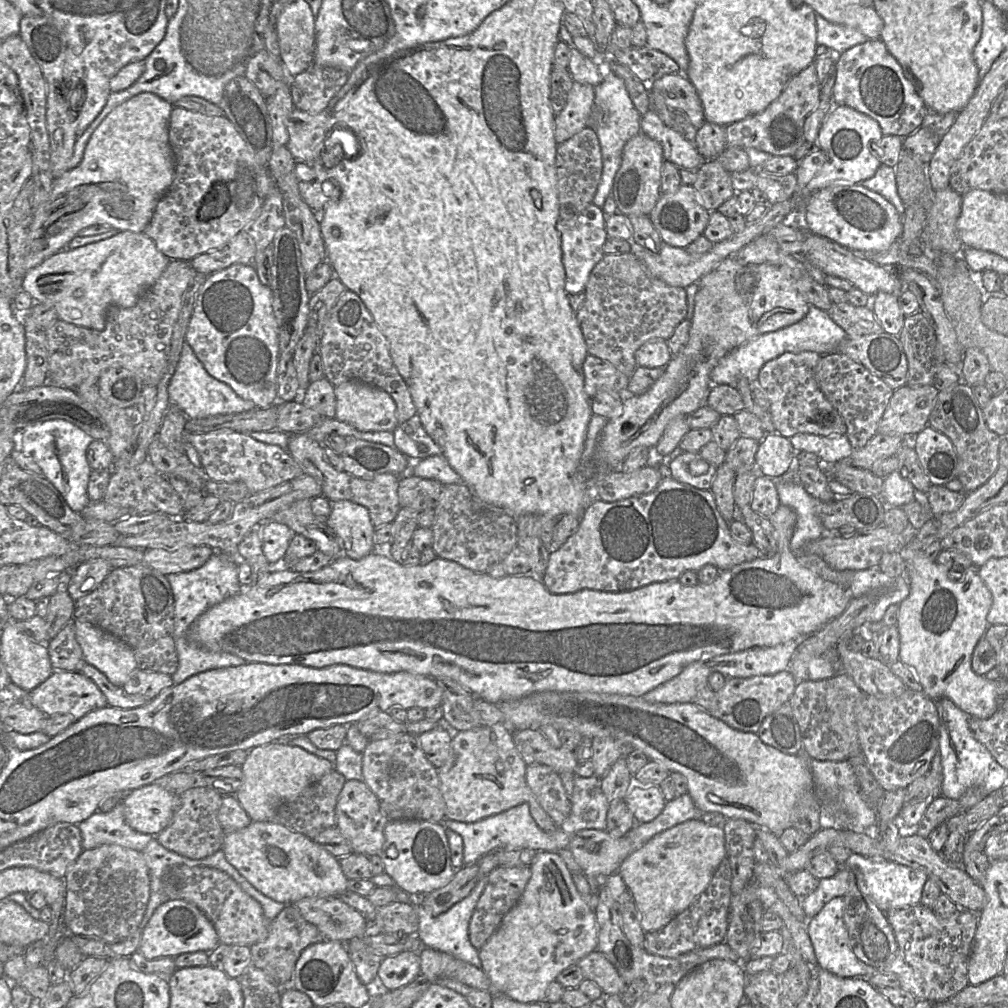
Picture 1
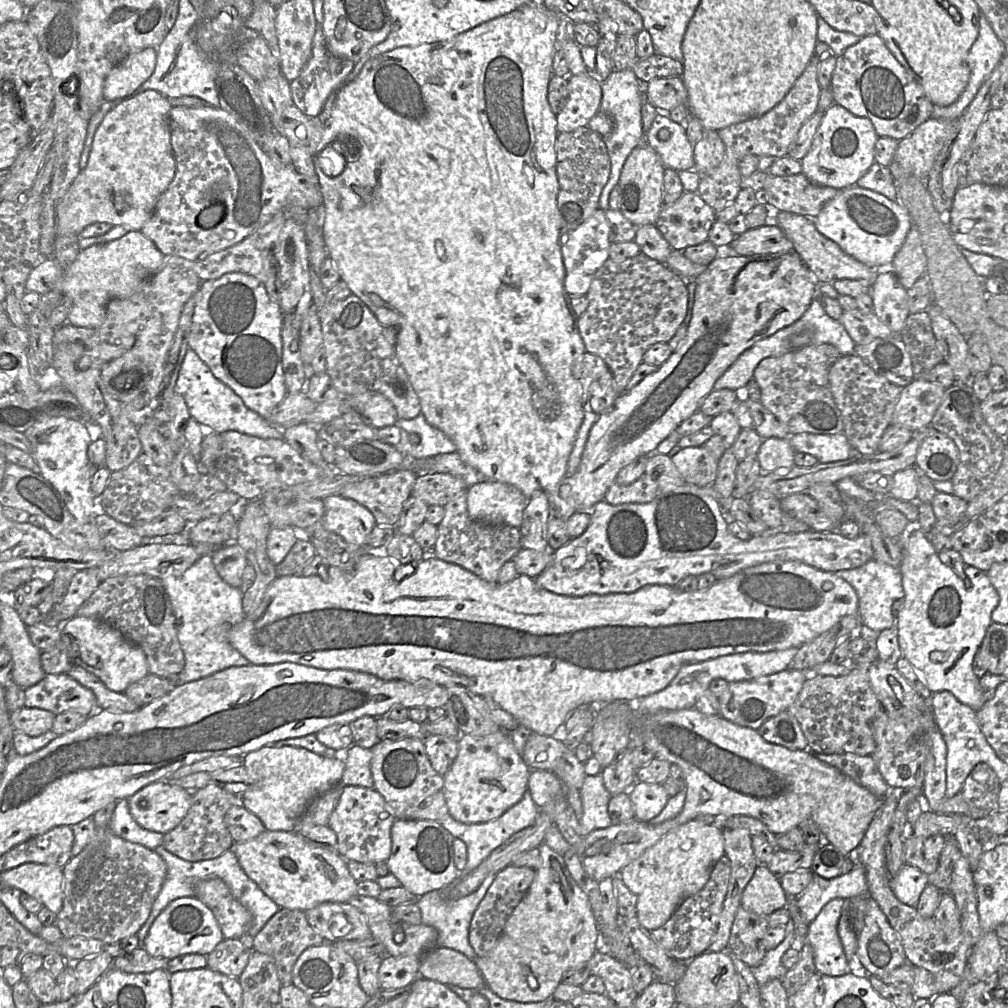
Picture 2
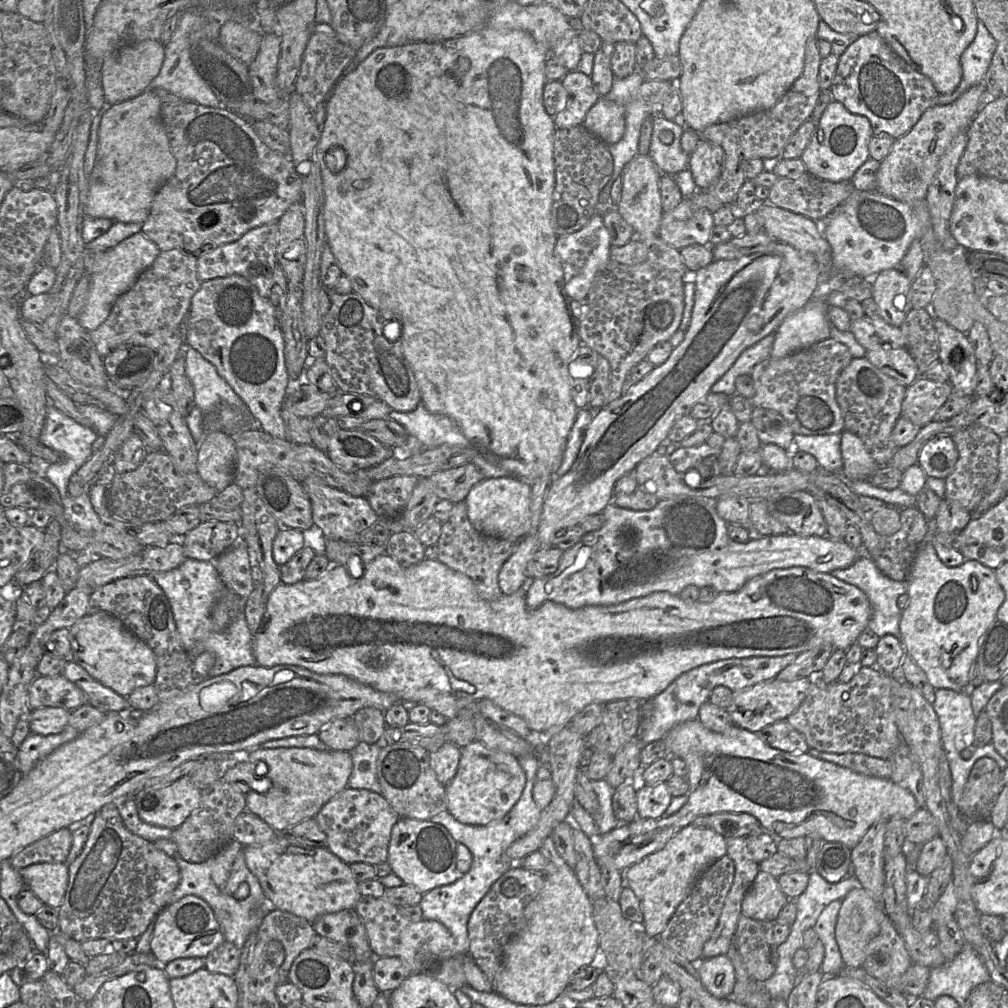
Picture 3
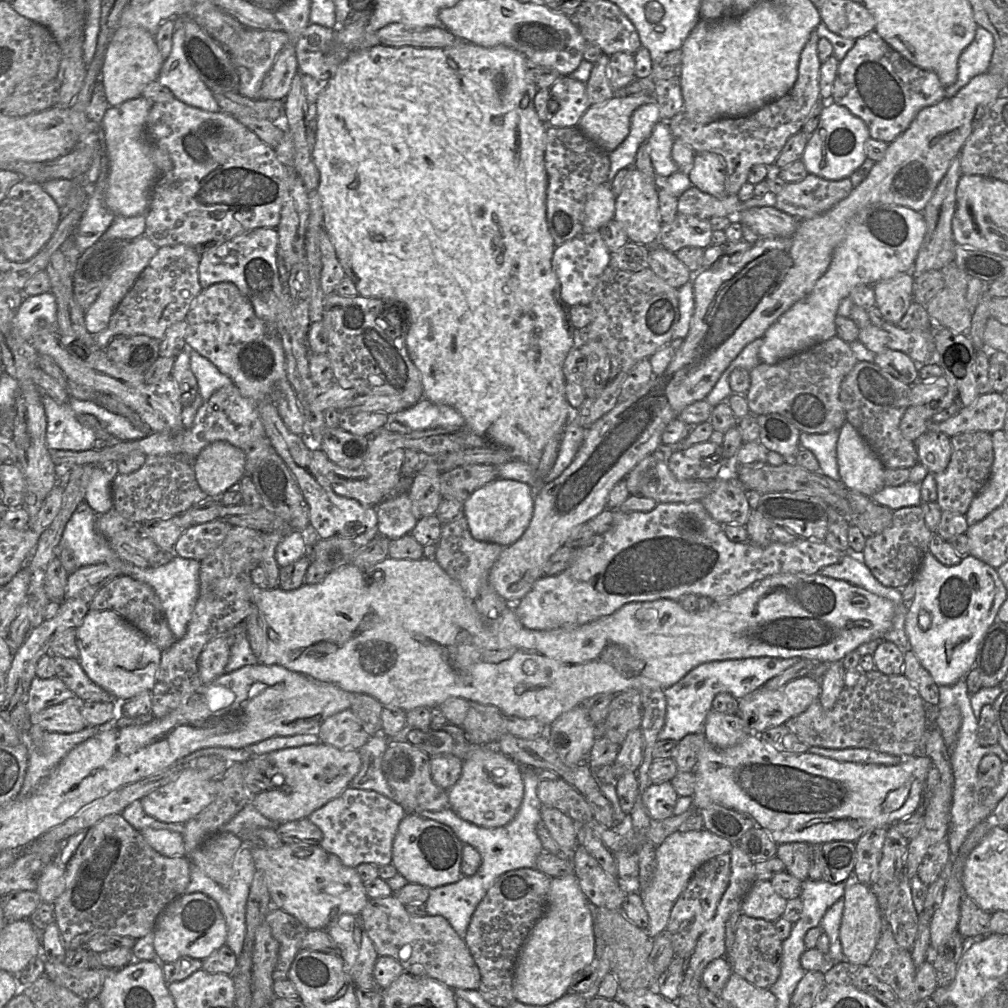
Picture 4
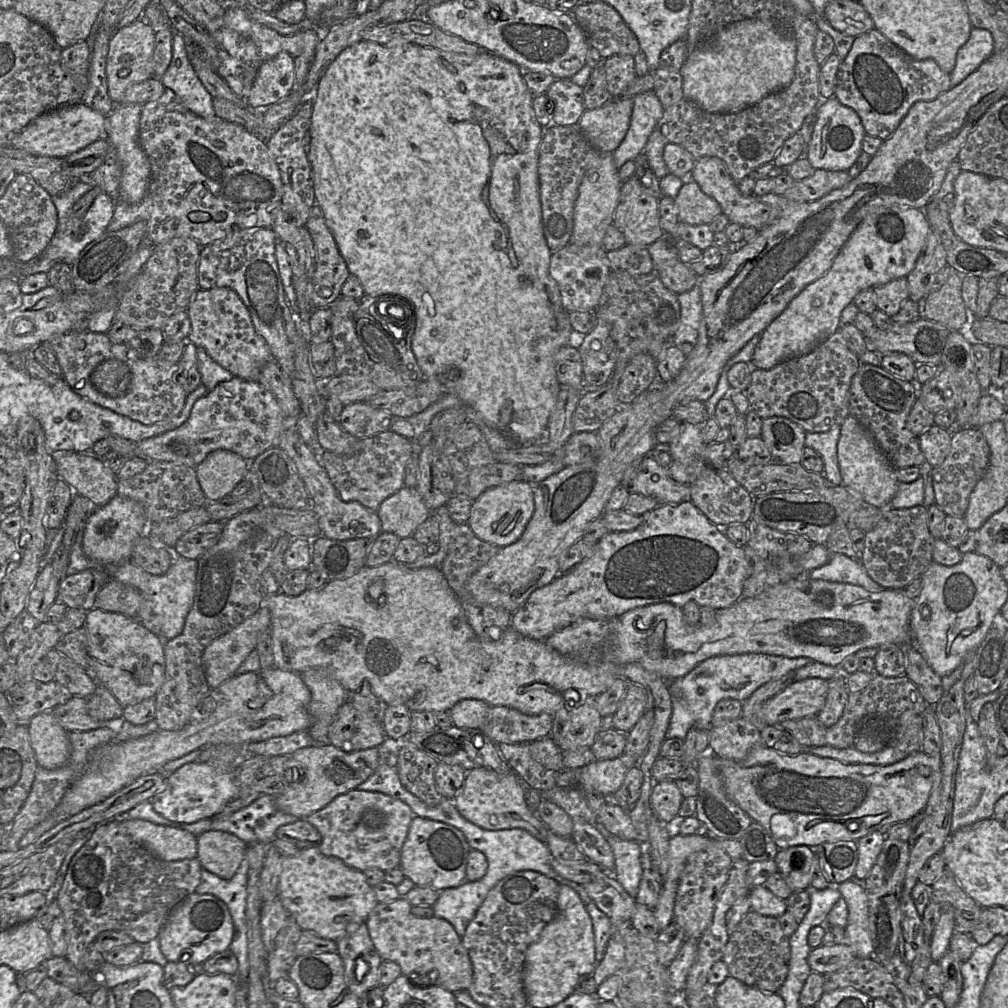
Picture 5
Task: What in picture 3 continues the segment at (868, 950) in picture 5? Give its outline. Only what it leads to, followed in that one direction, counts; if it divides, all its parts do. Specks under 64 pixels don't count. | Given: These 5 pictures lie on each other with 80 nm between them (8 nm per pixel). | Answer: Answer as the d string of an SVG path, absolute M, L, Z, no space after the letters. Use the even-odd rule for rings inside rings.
M860 886L842 899L835 936L845 966L863 966L866 948L880 932L879 907L881 904Z

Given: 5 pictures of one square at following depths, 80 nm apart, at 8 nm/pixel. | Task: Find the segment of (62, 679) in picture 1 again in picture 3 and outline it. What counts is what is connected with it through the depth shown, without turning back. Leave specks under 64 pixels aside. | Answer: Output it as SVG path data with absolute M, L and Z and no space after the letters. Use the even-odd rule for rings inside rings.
M62 674L37 675L30 684L28 704L31 710L41 707L59 707L72 711L88 704L83 691Z

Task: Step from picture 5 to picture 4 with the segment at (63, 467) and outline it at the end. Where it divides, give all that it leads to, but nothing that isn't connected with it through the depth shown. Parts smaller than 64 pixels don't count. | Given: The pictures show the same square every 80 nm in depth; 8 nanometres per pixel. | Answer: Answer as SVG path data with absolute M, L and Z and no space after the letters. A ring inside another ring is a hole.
M95 466L85 492L85 501L98 515L113 510L112 481L101 466Z

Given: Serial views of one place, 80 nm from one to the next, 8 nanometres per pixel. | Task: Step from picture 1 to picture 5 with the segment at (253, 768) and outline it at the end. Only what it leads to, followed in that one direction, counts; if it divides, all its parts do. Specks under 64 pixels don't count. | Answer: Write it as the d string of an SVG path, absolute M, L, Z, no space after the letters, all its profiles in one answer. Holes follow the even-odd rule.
M314 744L300 748L290 755L304 767L303 778L274 796L278 810L305 819L325 807L331 800L366 781L378 765L377 747L364 750L343 751L332 744Z

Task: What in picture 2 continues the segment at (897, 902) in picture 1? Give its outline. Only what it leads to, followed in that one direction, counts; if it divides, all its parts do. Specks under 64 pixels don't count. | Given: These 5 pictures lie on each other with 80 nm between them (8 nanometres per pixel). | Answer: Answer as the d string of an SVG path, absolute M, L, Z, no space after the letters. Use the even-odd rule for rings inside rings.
M904 864L897 875L890 879L890 888L904 904L915 907L928 884L928 876L920 869Z

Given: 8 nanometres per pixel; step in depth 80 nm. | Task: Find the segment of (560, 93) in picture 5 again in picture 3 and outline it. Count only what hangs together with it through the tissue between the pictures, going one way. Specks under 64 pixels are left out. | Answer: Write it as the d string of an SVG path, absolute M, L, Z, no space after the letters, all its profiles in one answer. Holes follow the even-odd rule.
M575 70L568 72L561 80L567 93L564 109L554 117L556 128L582 125L587 112L600 99L590 76Z

